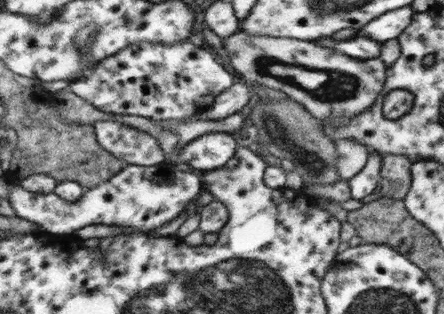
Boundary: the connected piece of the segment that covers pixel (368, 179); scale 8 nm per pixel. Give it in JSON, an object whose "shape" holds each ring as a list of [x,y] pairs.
{"shape":[[[376,150],[369,152],[365,167],[348,181],[352,199],[361,200],[374,193],[376,187],[381,184],[382,165],[383,154]]]}

